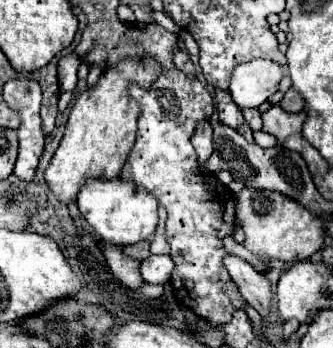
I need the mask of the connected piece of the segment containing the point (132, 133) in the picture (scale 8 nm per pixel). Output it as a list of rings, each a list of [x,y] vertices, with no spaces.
[[[124,59],[116,69],[104,71],[100,83],[80,93],[70,111],[64,137],[44,171],[46,185],[56,193],[60,203],[68,205],[76,201],[78,191],[88,179],[118,179],[136,137],[138,105],[128,97],[128,83],[138,83],[148,89],[158,73],[160,67],[156,61],[144,59],[134,63],[132,59]]]

